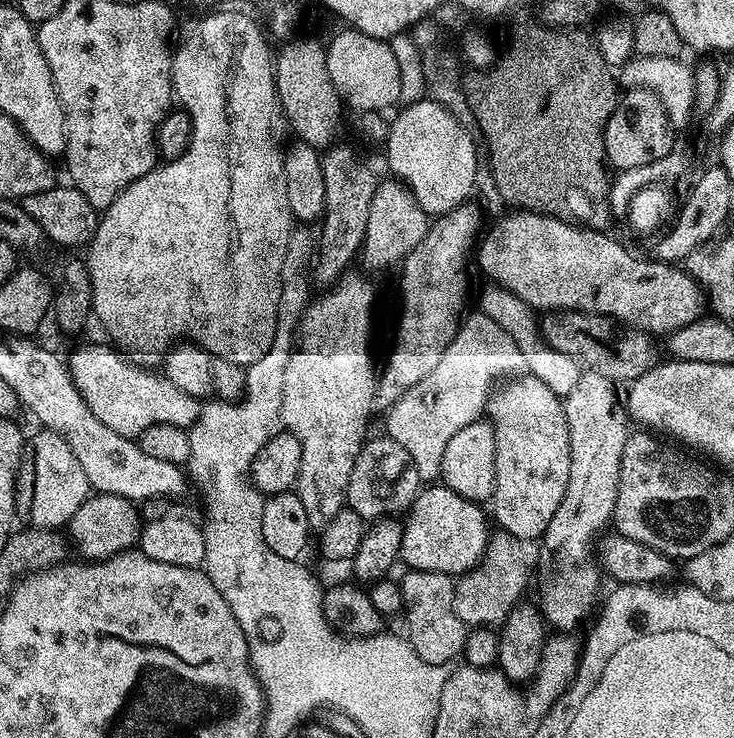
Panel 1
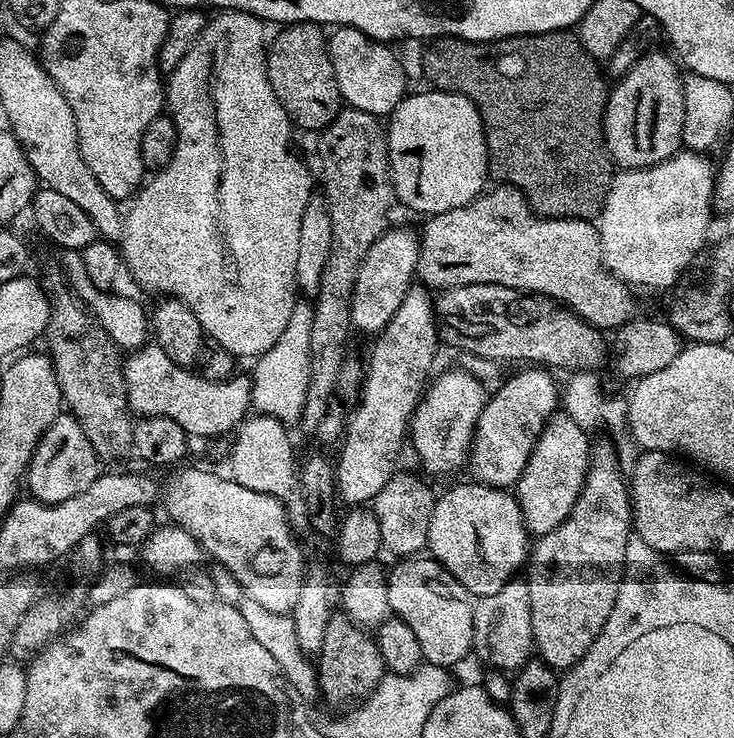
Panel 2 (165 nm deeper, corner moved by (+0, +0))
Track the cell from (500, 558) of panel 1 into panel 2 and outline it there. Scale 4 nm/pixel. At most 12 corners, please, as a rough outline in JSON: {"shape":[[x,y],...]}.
{"shape":[[527,579],[472,606],[474,656],[515,673],[534,652]]}

